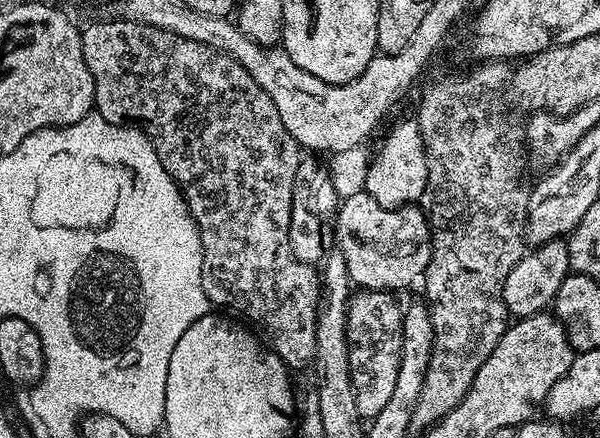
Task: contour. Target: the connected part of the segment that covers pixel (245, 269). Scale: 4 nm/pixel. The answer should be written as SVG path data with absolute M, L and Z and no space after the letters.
M114 17L111 23L90 23L81 28L82 48L84 49L84 65L94 78L94 105L96 114L104 117L112 125L136 127L143 131L154 143L156 153L164 165L164 169L174 178L174 184L182 190L184 201L188 205L194 224L198 227L202 242L202 288L206 294L207 304L225 309L227 312L239 311L243 320L251 319L259 323L271 339L269 346L282 358L287 368L309 368L314 362L316 349L316 325L318 324L318 308L320 306L320 275L309 263L302 263L292 253L290 244L290 218L292 217L292 189L300 158L300 148L294 138L284 129L284 121L280 121L280 113L276 113L276 105L272 105L272 97L256 85L256 81L232 57L212 49L208 45L200 45L200 41L188 41L188 37L176 37L176 33L168 33L164 29L156 29L152 25L133 23L121 17Z

